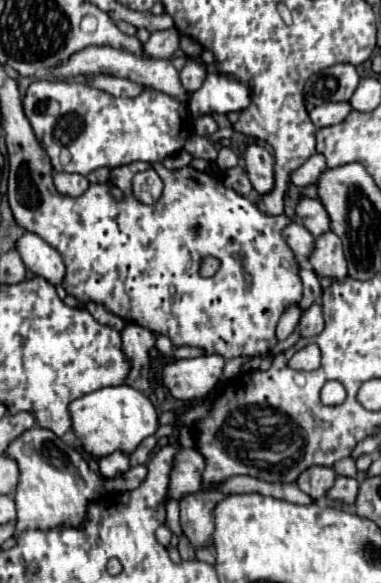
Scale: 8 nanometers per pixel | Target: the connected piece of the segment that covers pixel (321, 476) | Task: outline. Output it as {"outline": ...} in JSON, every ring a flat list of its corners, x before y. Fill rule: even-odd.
{"outline":[[314,466,314,468,308,468,306,472,302,472,302,476,296,480,296,484,312,500,322,500,326,496,326,492,334,486,334,480,336,480,336,474,332,468]]}

